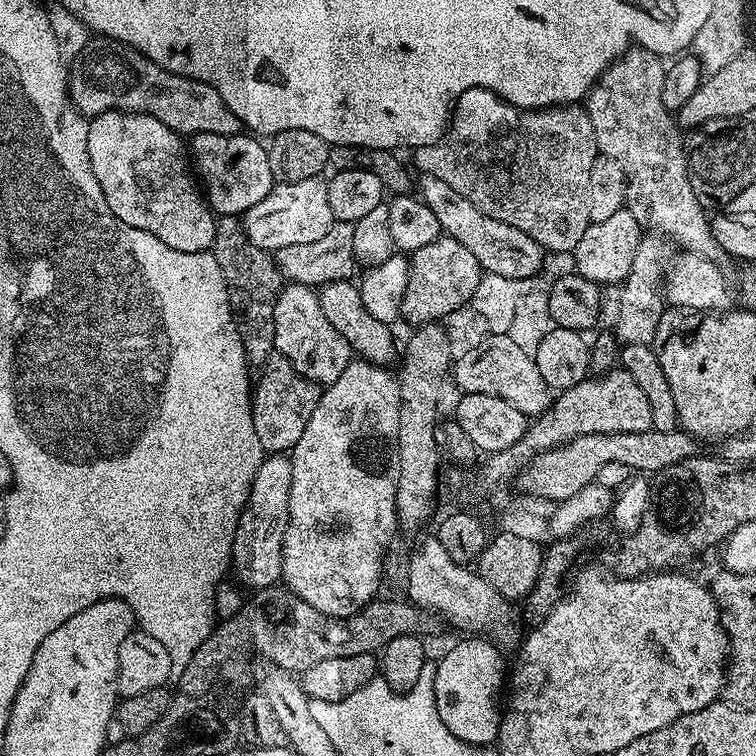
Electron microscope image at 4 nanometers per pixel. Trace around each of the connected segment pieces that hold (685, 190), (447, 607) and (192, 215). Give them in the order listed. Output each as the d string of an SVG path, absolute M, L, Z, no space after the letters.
M632 46L600 75L586 97L596 146L622 166L626 178L624 203L638 218L641 229L667 238L677 249L720 262L726 253L714 238L709 213L694 198L681 129L673 113L662 106L665 71L661 57L649 48Z
M429 538L413 554L412 561L408 564L406 596L411 603L439 614L447 623L449 620L454 627L461 628L464 631L461 633L483 634L485 637L495 638L501 645L517 643L516 628L512 624L513 605L508 597L494 590L494 586L490 586L490 582L486 582L479 571L454 562L454 558L450 558L450 554L442 550L442 542L438 539Z
M103 112L88 120L88 153L94 178L98 178L114 218L162 238L174 250L211 249L217 217L194 179L190 156L179 132L141 112Z

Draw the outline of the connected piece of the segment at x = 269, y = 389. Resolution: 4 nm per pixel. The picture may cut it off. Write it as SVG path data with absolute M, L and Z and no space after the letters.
M279 354L269 355L262 366L264 372L260 381L255 381L254 391L250 396L254 434L258 434L258 442L268 454L288 454L302 438L306 430L306 422L310 422L310 414L320 401L321 385L307 380L294 368L288 359Z

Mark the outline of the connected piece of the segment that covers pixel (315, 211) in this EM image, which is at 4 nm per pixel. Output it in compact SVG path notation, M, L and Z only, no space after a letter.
M320 176L302 178L293 184L277 183L258 206L250 206L250 210L243 213L242 223L250 242L274 254L282 250L282 246L298 246L298 242L318 242L318 238L326 238L326 230L334 223L327 190L328 185Z

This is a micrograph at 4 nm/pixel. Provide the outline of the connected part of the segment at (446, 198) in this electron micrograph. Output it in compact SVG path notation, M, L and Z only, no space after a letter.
M421 175L418 180L418 195L426 202L426 206L430 206L430 210L434 210L443 235L462 242L478 258L485 273L531 281L535 272L543 266L546 250L538 242L534 242L530 234L518 230L518 226L510 226L506 222L498 222L498 218L482 214L482 210L474 206L474 202L450 190L446 182L433 176Z

